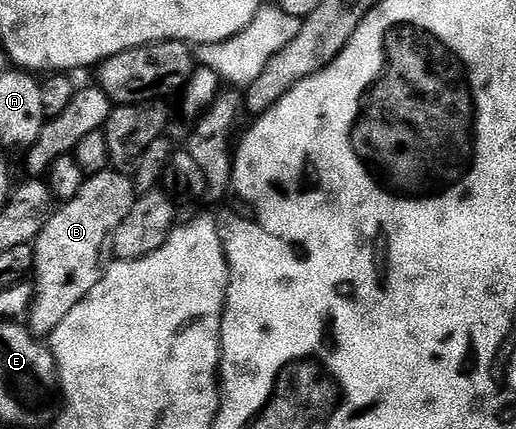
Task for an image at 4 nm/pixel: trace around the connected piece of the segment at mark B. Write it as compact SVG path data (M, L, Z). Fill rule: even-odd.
M111 168L85 177L82 192L74 200L63 203L37 236L34 249L34 293L32 309L26 315L26 325L37 338L47 339L79 302L100 282L100 257L122 224L125 213L134 208L138 197L137 183L127 174Z

